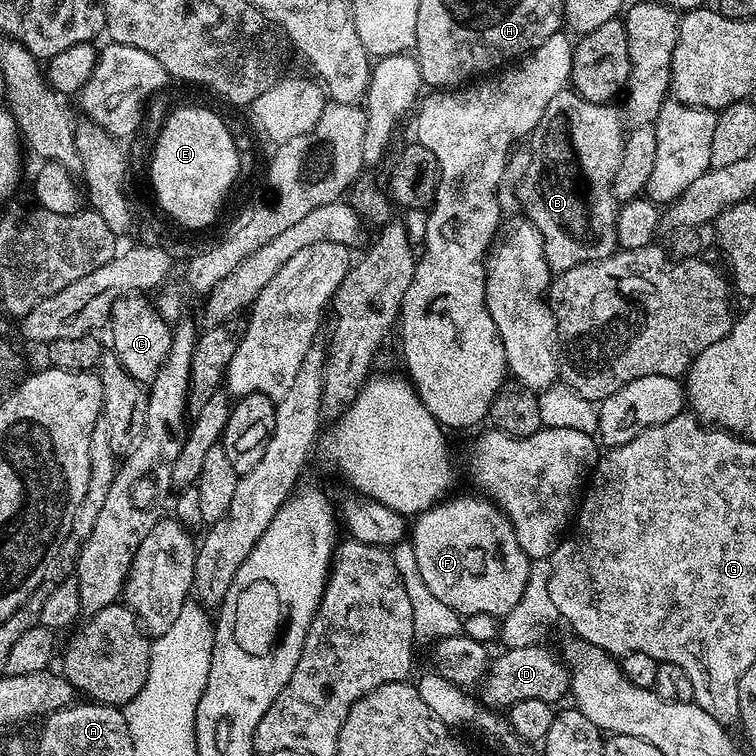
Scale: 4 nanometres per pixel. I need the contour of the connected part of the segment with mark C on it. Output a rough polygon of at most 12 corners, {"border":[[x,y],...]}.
{"border":[[144,294],[114,302],[111,351],[151,382],[170,354],[173,325]]}

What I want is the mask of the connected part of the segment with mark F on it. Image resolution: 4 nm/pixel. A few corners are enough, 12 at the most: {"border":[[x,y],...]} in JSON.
{"border":[[491,500],[415,517],[426,590],[461,618],[510,615],[530,561]]}

